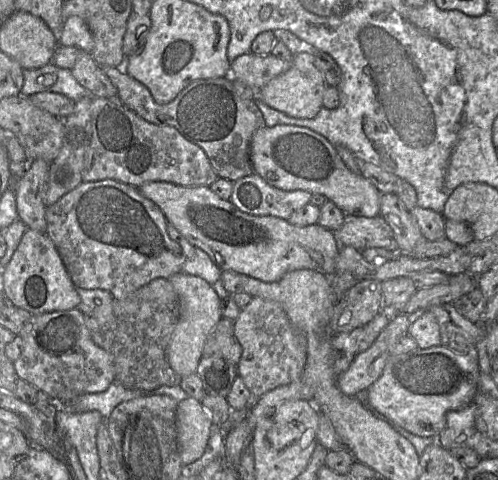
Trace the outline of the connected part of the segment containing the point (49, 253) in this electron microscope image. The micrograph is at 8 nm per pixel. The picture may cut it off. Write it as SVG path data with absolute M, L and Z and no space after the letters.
M26 229L9 263L2 269L2 293L8 303L32 315L77 308L80 296L46 232Z

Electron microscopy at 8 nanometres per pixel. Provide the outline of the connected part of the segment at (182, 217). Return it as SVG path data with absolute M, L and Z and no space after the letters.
M157 181L147 182L138 188L144 197L162 210L168 223L195 248L207 253L222 271L245 274L263 282L276 282L294 270L320 271L329 277L335 273L335 259L342 246L336 234L319 223L298 227L278 217L248 214L239 210L230 200L218 197L208 186L187 187Z

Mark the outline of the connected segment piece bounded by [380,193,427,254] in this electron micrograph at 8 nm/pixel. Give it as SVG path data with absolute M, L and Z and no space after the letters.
M381 194L380 215L394 232L399 251L411 253L420 241L427 240L421 233L410 211L394 194Z

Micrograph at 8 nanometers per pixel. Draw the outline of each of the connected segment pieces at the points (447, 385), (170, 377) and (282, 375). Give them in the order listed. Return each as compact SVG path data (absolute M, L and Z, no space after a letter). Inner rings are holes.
M445 345L417 348L407 353L391 355L381 376L366 390L373 410L392 420L412 434L438 437L446 426L447 414L467 407L474 399L481 375L477 350L459 354Z
M157 278L140 287L124 299L112 299L96 306L84 314L85 325L89 334L99 347L109 353L113 359L116 379L125 387L151 391L161 386L180 386L182 376L169 364L167 348L179 319L179 299L168 279Z
M252 297L234 320L234 333L242 346L238 375L251 391L254 401L268 391L302 379L307 358L306 344L280 304Z

